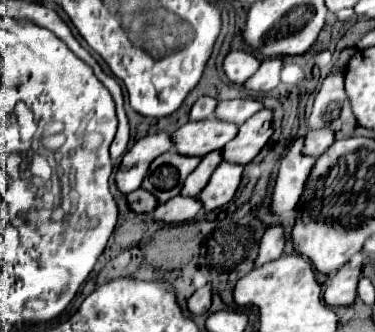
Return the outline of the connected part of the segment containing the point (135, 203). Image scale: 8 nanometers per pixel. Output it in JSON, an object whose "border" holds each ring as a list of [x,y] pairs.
{"border":[[[137,189],[127,195],[127,203],[129,203],[131,211],[135,211],[135,213],[151,213],[151,209],[155,209],[155,205],[157,205],[157,199],[149,191]]]}

